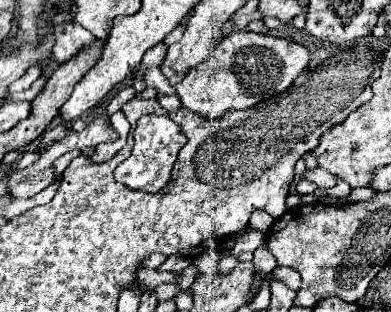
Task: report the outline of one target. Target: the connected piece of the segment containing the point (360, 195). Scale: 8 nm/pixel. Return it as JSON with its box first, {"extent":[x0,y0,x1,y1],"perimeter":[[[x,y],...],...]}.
{"extent":[341,187,375,201],"perimeter":[[[359,187],[359,189],[351,189],[349,197],[347,199],[341,199],[341,201],[367,201],[367,199],[371,199],[371,195],[375,195],[373,189]]]}

